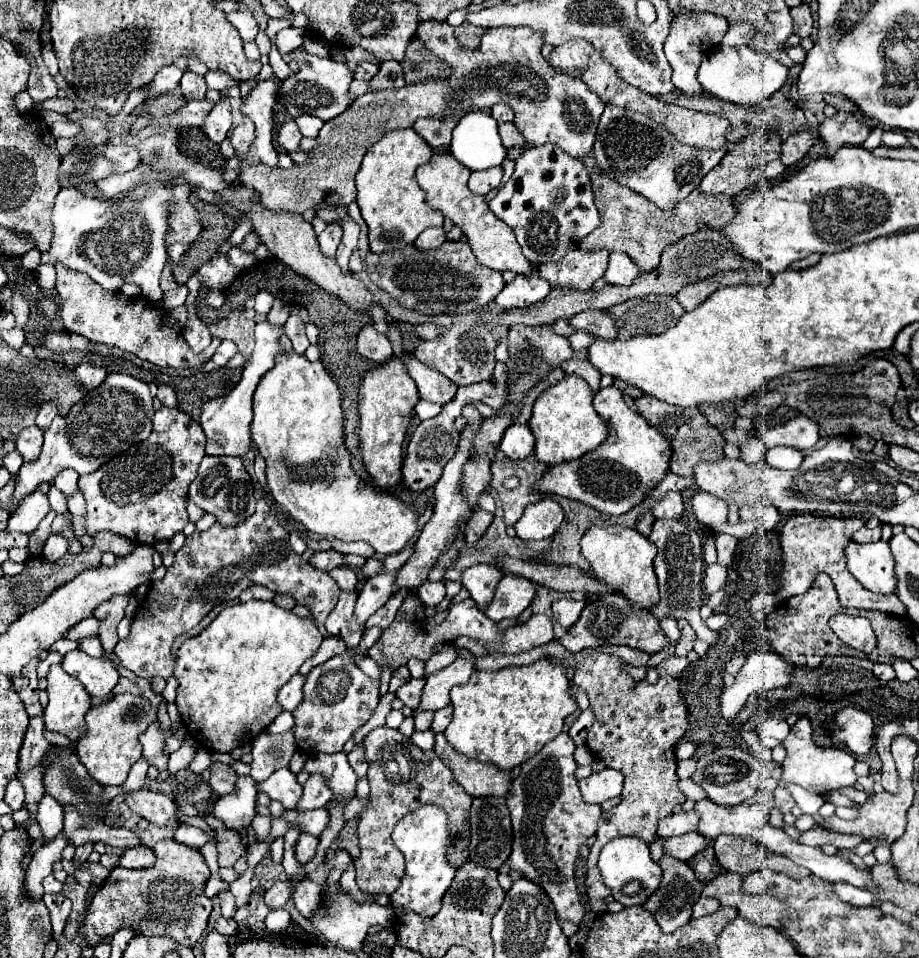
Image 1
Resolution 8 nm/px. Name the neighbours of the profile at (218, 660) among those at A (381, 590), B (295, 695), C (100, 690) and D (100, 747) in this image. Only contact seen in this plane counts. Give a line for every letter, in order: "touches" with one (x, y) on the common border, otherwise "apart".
A: apart
B: touches (279, 691)
C: apart
D: apart

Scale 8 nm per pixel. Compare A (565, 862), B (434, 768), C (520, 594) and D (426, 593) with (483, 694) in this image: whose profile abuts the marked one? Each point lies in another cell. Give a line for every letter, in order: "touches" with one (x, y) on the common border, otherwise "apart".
A: touches (540, 750)
B: apart
C: apart
D: apart

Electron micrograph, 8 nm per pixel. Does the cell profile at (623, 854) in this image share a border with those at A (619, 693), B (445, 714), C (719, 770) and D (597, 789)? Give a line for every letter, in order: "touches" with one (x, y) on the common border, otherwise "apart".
A: touches (601, 851)
B: apart
C: apart
D: apart

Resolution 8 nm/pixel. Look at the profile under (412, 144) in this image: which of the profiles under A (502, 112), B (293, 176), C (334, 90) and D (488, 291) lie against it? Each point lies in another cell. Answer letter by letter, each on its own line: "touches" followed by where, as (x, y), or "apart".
A: apart
B: touches (367, 151)
C: apart
D: touches (392, 250)

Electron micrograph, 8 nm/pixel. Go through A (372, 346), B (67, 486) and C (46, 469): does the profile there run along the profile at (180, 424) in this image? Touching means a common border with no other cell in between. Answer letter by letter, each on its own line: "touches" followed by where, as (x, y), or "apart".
A: apart
B: touches (77, 483)
C: touches (124, 450)

